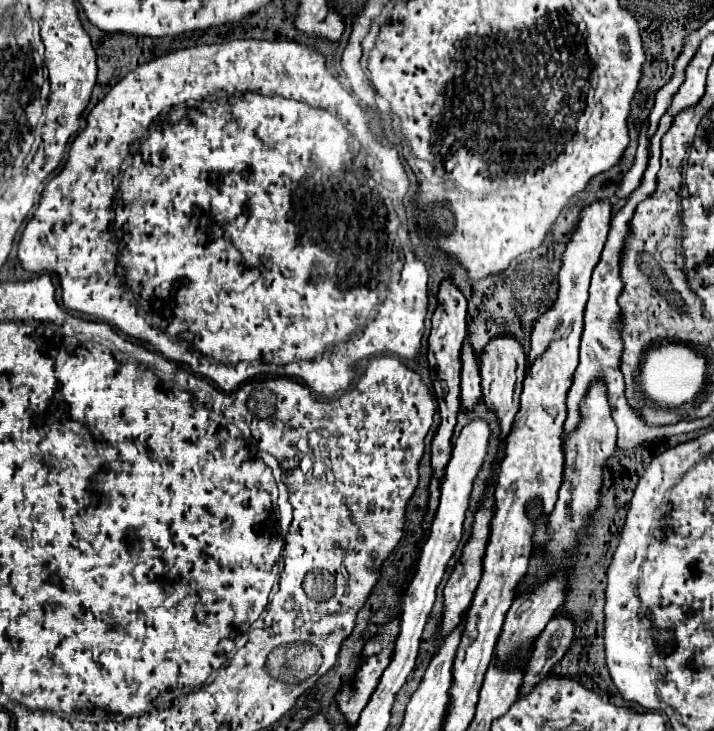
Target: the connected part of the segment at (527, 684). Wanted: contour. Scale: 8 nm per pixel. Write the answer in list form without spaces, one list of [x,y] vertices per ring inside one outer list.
[[[556,616],[548,622],[544,632],[540,634],[540,640],[536,640],[536,648],[532,652],[528,666],[524,668],[520,696],[530,694],[532,688],[548,676],[550,668],[562,660],[572,642],[572,636],[574,636],[574,622],[570,618]]]

